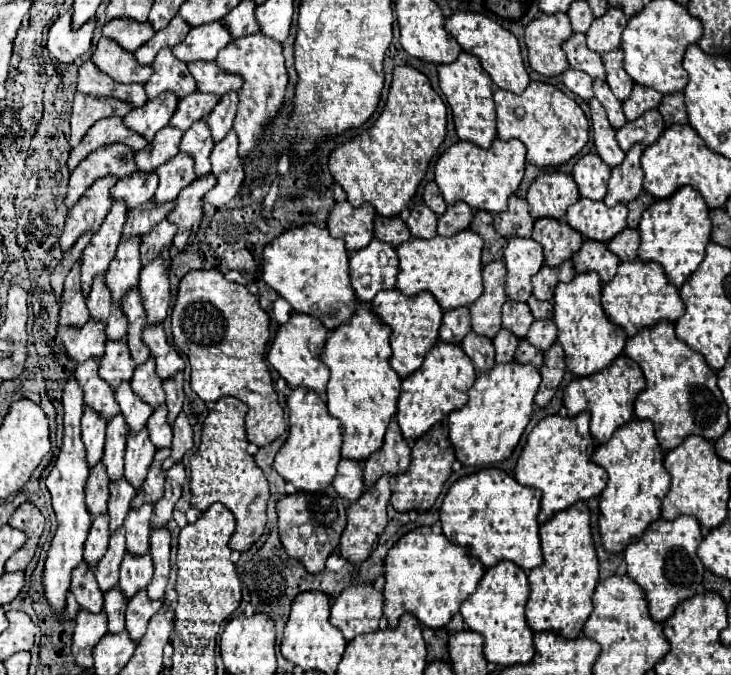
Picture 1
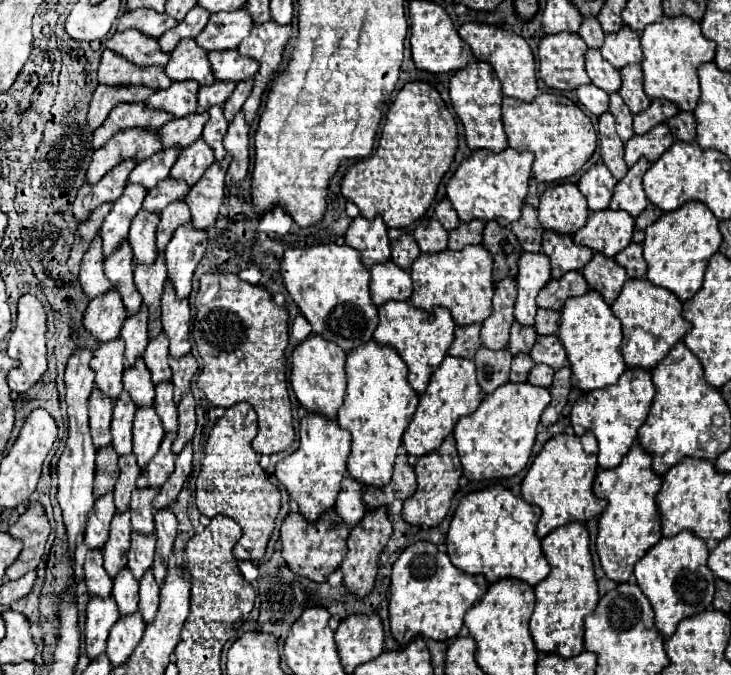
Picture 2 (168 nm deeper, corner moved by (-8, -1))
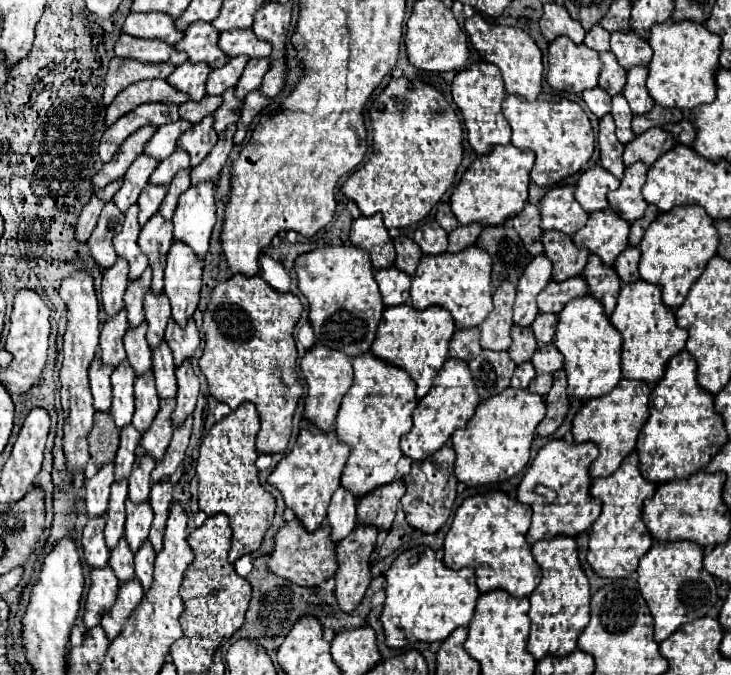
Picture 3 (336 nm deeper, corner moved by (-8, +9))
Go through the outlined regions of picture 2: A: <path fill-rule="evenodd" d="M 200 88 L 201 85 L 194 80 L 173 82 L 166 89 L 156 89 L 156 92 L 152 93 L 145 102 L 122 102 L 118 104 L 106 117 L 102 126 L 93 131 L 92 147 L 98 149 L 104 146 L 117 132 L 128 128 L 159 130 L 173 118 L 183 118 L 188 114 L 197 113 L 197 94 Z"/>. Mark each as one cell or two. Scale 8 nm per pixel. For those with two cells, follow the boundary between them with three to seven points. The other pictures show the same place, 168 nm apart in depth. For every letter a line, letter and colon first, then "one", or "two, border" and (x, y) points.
A: two, border (144, 103), (154, 109), (163, 109), (173, 117)

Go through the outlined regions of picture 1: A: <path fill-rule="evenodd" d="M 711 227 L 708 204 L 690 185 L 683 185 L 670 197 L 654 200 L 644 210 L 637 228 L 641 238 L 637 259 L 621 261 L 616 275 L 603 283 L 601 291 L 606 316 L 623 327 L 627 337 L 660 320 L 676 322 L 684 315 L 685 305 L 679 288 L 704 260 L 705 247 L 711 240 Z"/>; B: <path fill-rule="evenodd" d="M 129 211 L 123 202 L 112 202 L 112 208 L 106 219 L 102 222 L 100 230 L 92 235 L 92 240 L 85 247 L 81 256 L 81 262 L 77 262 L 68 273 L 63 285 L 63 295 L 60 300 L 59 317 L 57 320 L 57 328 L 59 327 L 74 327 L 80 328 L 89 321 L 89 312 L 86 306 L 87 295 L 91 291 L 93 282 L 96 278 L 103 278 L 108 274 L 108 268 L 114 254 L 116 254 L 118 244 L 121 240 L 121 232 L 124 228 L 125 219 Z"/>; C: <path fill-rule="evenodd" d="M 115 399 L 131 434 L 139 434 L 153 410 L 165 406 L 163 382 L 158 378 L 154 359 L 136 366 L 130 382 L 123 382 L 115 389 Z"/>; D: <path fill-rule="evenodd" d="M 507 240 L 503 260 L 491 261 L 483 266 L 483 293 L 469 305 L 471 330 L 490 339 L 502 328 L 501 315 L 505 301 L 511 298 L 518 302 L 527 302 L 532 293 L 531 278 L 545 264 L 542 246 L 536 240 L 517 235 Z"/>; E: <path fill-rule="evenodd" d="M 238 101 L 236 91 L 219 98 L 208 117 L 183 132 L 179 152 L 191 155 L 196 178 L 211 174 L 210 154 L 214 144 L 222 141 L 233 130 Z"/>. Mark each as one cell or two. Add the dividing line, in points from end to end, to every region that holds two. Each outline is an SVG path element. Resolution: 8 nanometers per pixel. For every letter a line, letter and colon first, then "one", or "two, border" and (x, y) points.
A: two, border (637, 258), (655, 260), (663, 268), (666, 277), (678, 288)
B: two, border (81, 262), (79, 279), (81, 295), (84, 298)
C: two, border (129, 382), (130, 389), (152, 410)
D: two, border (503, 259), (506, 270), (504, 289), (509, 297)
E: two, border (205, 119), (204, 122), (214, 143)

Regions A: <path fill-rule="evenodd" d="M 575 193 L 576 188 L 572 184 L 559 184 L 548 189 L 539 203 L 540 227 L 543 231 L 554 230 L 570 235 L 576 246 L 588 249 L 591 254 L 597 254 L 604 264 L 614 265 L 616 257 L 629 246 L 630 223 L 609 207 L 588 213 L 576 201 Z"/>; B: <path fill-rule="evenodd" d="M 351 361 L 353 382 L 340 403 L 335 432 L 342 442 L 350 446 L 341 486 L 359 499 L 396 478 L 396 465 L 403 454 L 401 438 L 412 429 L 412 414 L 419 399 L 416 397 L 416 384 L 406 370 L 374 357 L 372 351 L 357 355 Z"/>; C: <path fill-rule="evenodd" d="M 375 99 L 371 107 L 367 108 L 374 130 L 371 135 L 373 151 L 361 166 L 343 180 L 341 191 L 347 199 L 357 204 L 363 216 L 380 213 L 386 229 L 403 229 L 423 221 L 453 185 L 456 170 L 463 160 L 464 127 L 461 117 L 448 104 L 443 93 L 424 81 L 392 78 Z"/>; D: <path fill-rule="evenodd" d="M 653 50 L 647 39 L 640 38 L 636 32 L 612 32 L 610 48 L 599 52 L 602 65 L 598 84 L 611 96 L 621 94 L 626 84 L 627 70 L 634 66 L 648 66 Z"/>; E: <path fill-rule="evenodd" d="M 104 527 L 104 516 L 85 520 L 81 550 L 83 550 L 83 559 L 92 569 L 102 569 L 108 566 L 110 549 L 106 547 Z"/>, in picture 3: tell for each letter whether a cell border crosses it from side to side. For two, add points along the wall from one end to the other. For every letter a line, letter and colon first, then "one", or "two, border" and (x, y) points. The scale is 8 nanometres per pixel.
A: two, border (589, 213), (587, 221), (570, 236)
B: one
C: one
D: two, border (609, 50), (615, 55), (618, 63), (626, 71)
E: one

